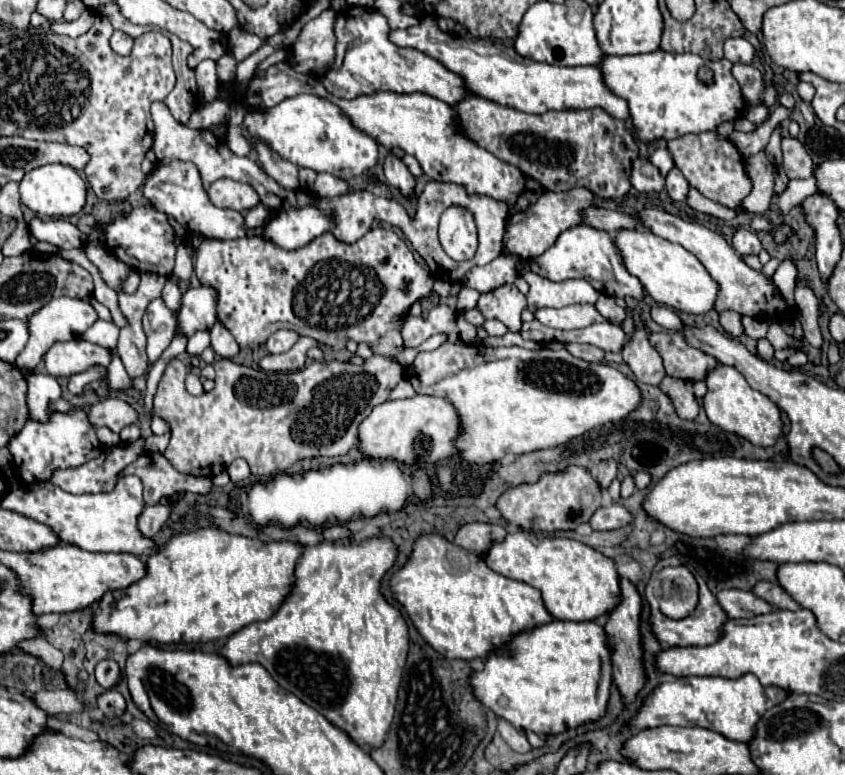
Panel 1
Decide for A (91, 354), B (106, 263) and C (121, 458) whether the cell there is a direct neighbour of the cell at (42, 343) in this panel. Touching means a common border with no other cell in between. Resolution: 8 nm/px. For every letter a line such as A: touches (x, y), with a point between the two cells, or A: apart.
A: touches (59, 341)
B: apart
C: apart

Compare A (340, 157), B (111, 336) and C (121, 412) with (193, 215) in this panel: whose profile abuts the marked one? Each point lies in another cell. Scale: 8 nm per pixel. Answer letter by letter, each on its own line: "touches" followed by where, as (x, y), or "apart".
A: apart
B: apart
C: apart

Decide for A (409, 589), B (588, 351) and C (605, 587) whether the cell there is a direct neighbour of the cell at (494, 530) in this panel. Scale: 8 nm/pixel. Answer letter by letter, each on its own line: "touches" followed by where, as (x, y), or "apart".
A: touches (467, 549)
B: apart
C: touches (494, 541)

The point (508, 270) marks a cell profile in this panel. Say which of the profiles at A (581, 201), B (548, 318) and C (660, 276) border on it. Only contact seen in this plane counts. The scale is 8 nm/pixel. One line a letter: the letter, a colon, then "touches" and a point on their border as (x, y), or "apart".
A: touches (511, 254)
B: apart
C: apart

